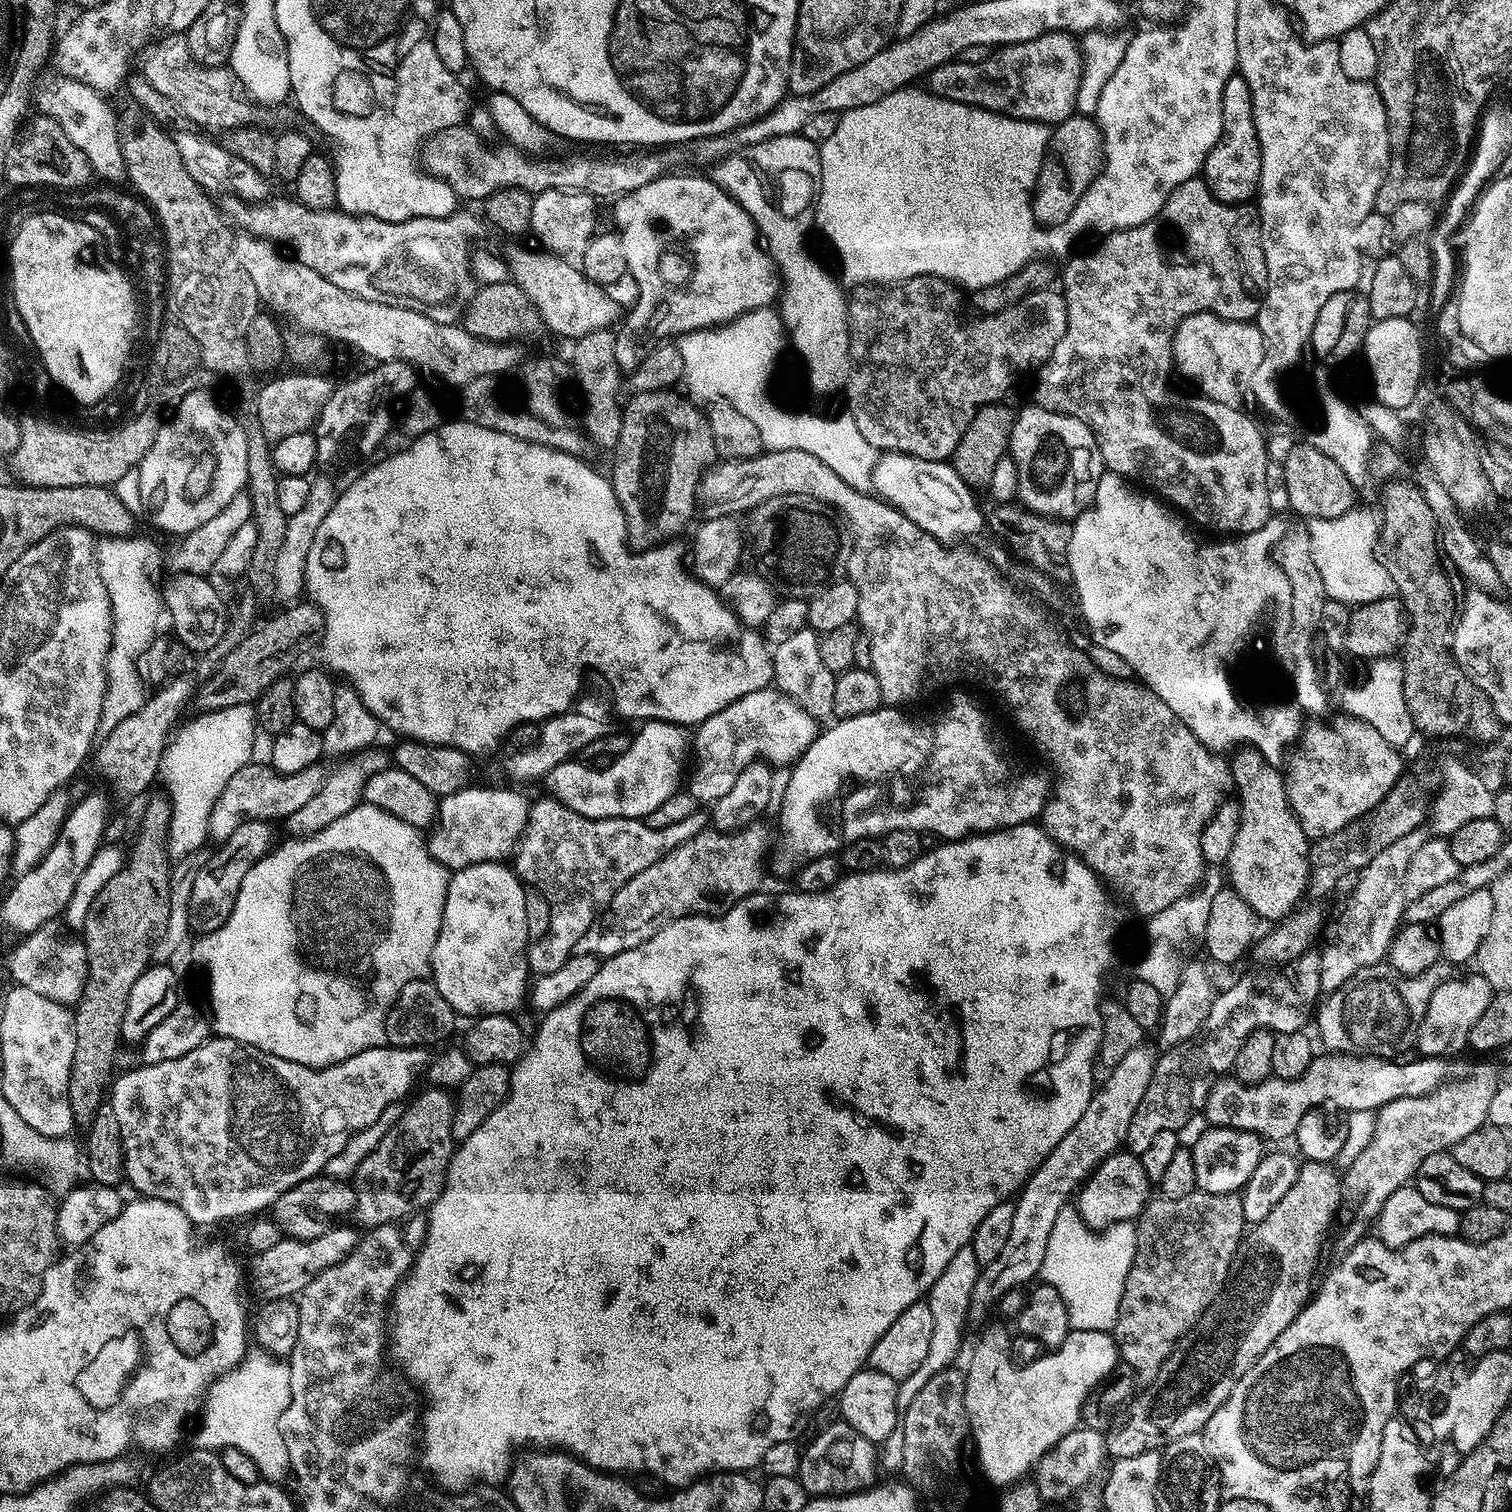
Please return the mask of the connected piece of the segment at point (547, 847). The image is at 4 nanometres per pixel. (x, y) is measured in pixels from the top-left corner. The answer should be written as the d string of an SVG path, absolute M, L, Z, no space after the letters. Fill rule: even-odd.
M543 799L529 807L528 824L514 856L516 875L550 902L550 930L540 940L529 943L527 950L526 968L536 978L554 974L573 956L586 930L597 923L613 894L622 890L634 874L642 874L646 866L654 866L654 862L706 828L706 816L700 810L675 826L652 828L643 819L586 818L557 800Z

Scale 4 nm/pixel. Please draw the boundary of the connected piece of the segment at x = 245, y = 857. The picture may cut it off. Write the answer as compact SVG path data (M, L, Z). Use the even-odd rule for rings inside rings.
M247 820L227 836L219 845L213 856L204 861L202 870L194 878L194 890L190 890L190 906L188 907L188 926L193 933L207 934L216 932L230 918L234 910L234 902L238 898L238 890L242 886L242 878L250 874L250 870L263 856L267 856L273 847L273 825L267 820Z

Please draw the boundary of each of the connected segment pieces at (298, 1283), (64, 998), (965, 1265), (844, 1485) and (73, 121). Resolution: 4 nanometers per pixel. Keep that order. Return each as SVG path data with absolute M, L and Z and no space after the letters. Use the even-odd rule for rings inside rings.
M334 1226L326 1234L318 1234L318 1238L309 1240L289 1240L281 1238L278 1246L270 1250L262 1250L251 1257L248 1268L246 1264L246 1284L252 1287L257 1301L286 1300L299 1297L309 1282L322 1270L342 1261L356 1248L361 1233L355 1227L340 1228Z
M54 919L27 933L13 946L8 956L8 972L19 987L34 990L59 1004L74 1006L80 1001L84 983L88 981L86 946L73 929Z
M969 1246L960 1248L954 1258L950 1258L950 1266L938 1274L938 1282L928 1291L926 1302L930 1306L930 1314L934 1317L934 1338L932 1347L926 1350L926 1359L923 1360L922 1366L910 1374L910 1378L899 1381L896 1385L898 1390L898 1410L902 1413L910 1402L921 1393L922 1389L930 1383L930 1378L942 1370L953 1367L957 1363L956 1348L960 1344L960 1334L964 1330L964 1324L969 1321L968 1310L970 1308L970 1294L974 1294L974 1282L978 1282L978 1274L981 1270L981 1264L974 1256L974 1250Z
M843 1422L821 1428L816 1432L812 1445L803 1449L798 1473L802 1486L806 1486L809 1497L851 1496L853 1492L865 1491L877 1483L877 1445L870 1443L858 1430Z
M67 78L59 81L60 92L52 92L48 96L48 104L56 111L55 123L86 154L86 158L92 163L93 169L101 176L101 181L116 182L119 176L125 175L124 154L120 149L120 124L112 113L112 108L107 104L101 93L94 91L77 80Z

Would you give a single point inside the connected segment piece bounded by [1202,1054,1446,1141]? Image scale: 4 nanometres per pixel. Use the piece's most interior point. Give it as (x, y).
(1272, 1109)

